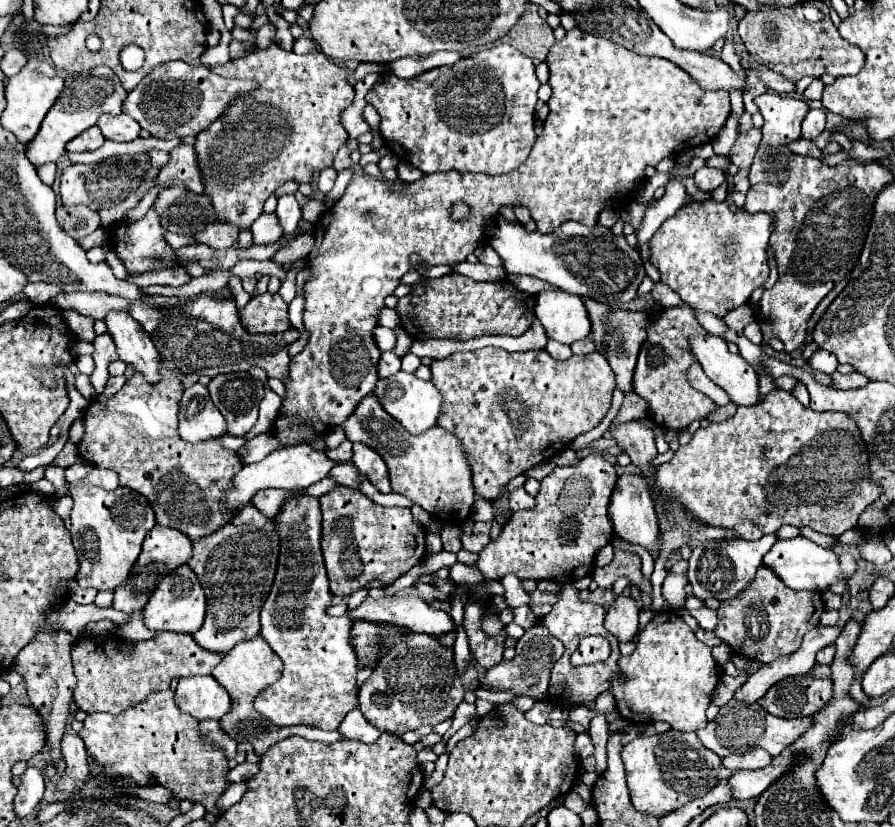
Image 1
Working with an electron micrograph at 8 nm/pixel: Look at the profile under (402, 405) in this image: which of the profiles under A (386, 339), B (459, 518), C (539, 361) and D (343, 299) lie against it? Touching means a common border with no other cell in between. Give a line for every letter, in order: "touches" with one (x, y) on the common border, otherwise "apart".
A: apart
B: touches (397, 420)
C: touches (441, 397)
D: touches (374, 385)

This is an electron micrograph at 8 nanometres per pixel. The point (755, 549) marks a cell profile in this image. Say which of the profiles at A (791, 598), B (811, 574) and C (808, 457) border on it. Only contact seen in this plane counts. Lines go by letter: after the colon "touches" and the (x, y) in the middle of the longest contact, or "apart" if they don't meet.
A: touches (746, 587)
B: touches (768, 551)
C: touches (756, 539)

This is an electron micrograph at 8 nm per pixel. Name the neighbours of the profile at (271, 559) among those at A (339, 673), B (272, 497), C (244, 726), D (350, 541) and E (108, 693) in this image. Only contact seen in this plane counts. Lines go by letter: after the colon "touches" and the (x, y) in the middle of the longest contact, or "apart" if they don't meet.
A: touches (274, 575)
B: touches (261, 513)
C: touches (242, 641)
D: apart
E: touches (204, 647)

